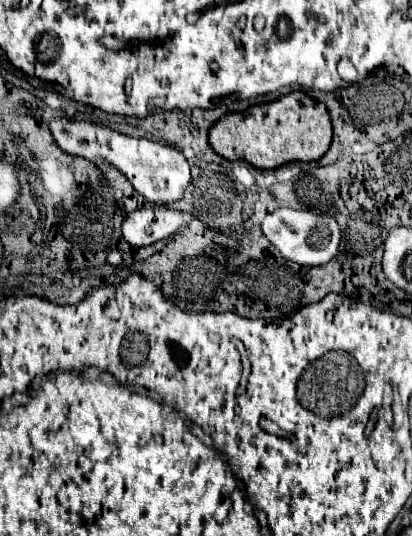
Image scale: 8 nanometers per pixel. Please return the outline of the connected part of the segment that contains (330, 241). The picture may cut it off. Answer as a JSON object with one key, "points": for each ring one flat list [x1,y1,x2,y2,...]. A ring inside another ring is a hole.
{"points":[[280,208,274,214,268,214,260,224,262,234,280,250,280,254,292,262,320,266,332,260,340,250,340,228,332,216,300,212,292,208]]}

